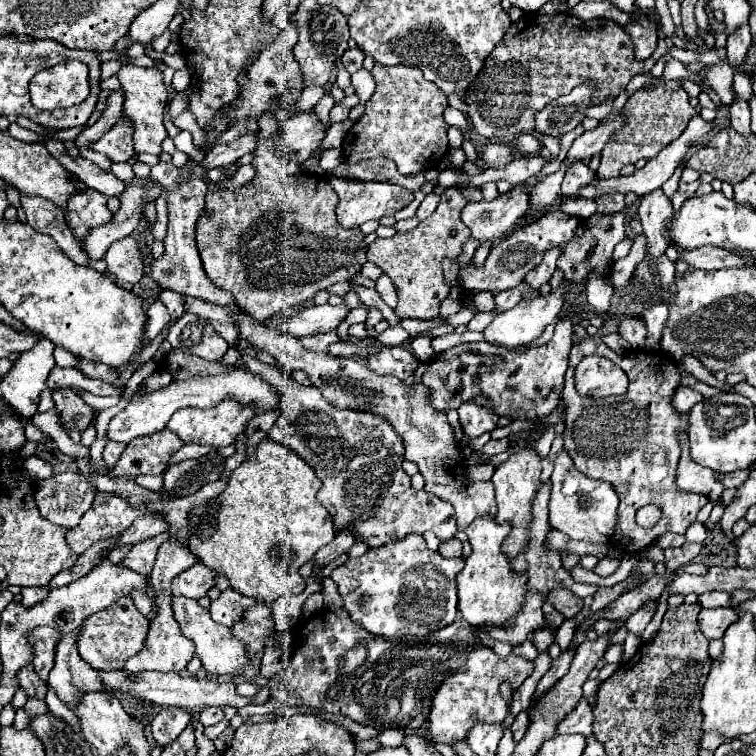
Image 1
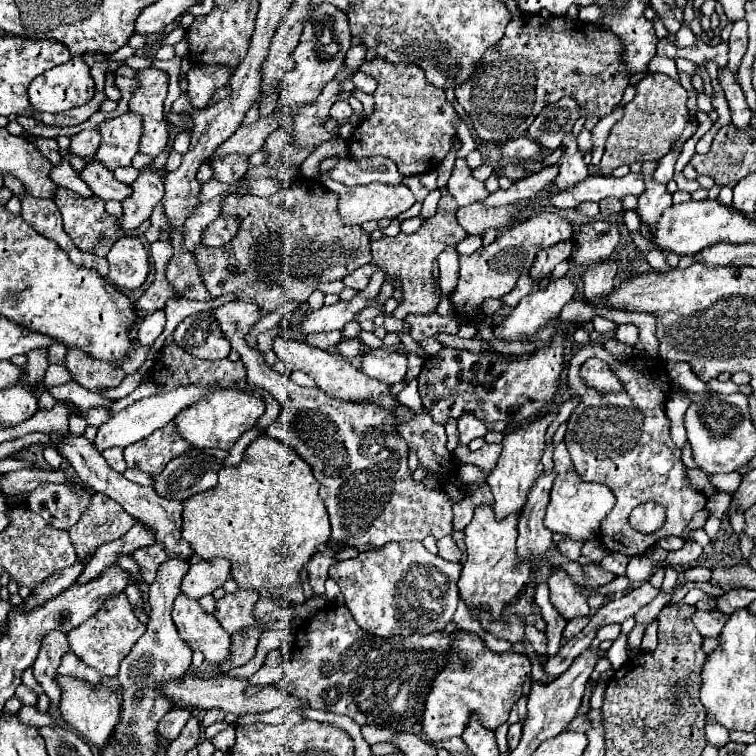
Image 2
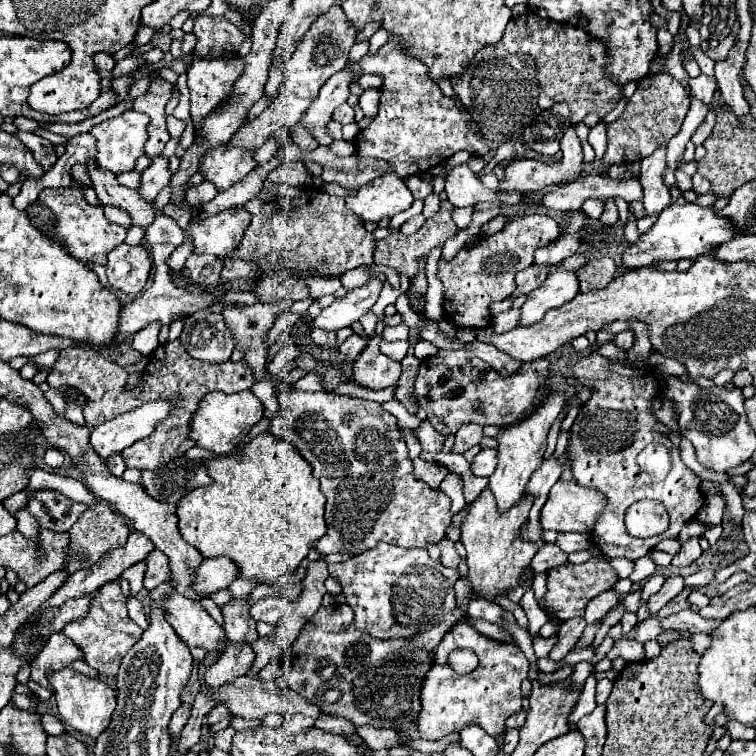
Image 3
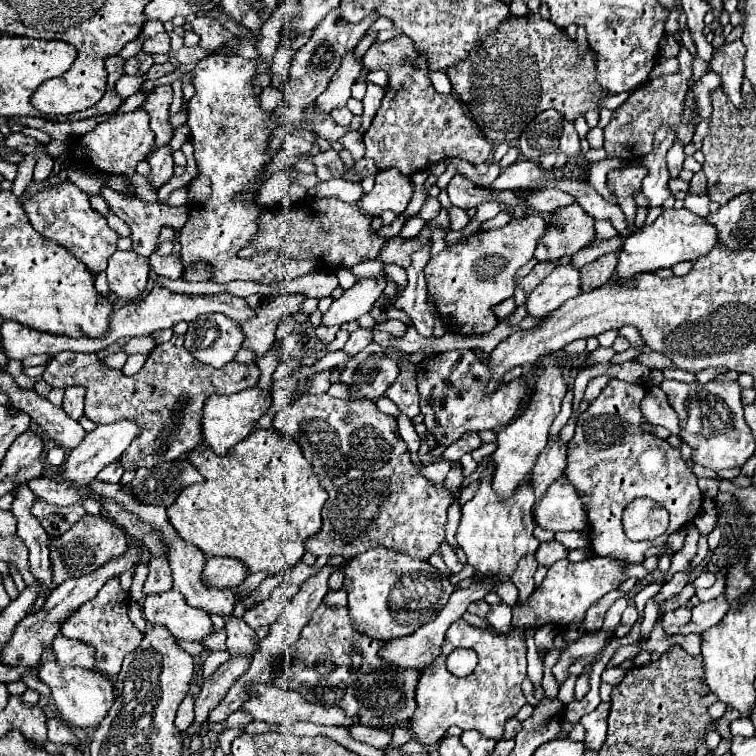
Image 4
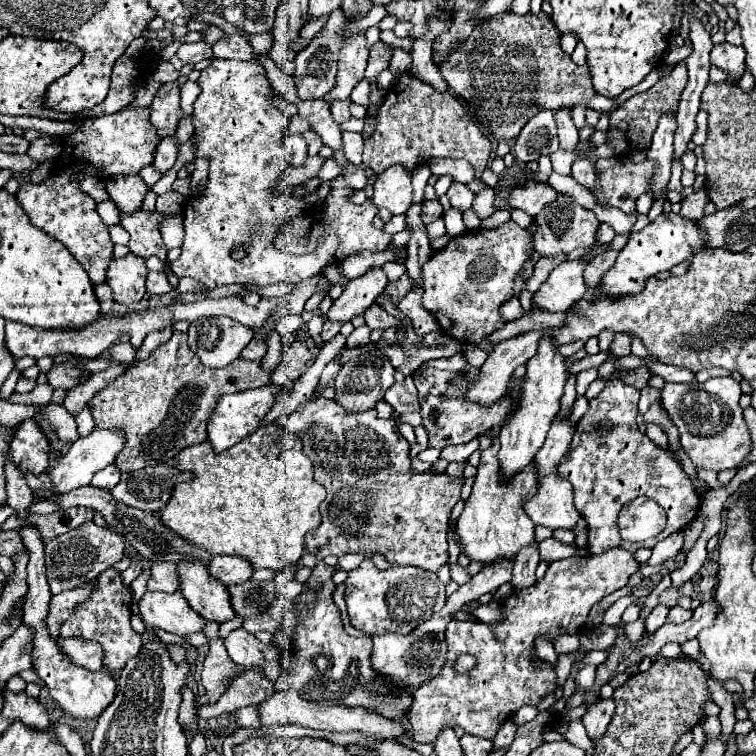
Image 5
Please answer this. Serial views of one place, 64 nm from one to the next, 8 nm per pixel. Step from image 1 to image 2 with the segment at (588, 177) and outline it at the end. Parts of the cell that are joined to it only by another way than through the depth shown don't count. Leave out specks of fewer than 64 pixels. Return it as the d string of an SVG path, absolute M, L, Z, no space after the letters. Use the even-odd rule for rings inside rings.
M566 136L564 138L564 144L566 144L566 152L564 156L560 158L560 174L556 176L556 186L560 192L576 186L578 182L586 180L588 178L588 166L584 164L578 148L576 148L576 140Z

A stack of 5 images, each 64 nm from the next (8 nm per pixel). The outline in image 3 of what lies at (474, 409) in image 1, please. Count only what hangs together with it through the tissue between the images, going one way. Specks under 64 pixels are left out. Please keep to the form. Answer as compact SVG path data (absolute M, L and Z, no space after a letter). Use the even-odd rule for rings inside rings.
M462 424L460 428L458 428L458 432L456 432L456 442L454 442L454 448L452 448L452 452L458 452L458 454L462 454L462 452L466 452L470 446L474 446L474 444L480 444L480 440L482 440L482 426L480 424Z

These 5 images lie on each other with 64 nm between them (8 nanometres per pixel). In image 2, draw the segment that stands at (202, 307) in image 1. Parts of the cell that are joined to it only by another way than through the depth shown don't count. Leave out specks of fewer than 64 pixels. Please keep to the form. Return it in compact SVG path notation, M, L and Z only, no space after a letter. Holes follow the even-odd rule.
M226 302L210 312L210 316L218 322L222 334L230 340L232 348L240 354L248 380L252 384L260 384L266 392L272 392L276 400L282 406L282 414L278 420L266 428L266 436L282 440L290 448L298 452L302 460L306 460L312 466L314 476L320 482L320 498L324 500L324 506L330 514L332 524L332 536L328 544L344 542L346 546L356 546L362 552L380 548L388 542L404 542L404 540L424 540L428 534L434 538L444 538L452 534L452 502L444 492L428 490L424 484L416 484L412 480L412 472L406 466L408 458L408 446L404 444L404 438L396 432L394 420L390 412L384 412L382 408L372 408L370 404L344 404L342 400L332 400L330 396L324 396L320 388L302 388L292 382L290 376L278 374L274 368L270 368L262 354L256 348L250 348L244 340L246 332L250 332L252 324L260 320L262 312L256 308L256 304L244 304L244 302Z

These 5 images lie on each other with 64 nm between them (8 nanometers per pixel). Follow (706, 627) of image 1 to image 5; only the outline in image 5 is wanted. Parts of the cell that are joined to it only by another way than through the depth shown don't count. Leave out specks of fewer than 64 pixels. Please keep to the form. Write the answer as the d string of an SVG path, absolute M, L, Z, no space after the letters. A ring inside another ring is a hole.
M682 606L670 608L668 618L666 618L666 622L672 622L672 624L682 624L682 622L686 622L686 620L688 620L688 610L684 610Z

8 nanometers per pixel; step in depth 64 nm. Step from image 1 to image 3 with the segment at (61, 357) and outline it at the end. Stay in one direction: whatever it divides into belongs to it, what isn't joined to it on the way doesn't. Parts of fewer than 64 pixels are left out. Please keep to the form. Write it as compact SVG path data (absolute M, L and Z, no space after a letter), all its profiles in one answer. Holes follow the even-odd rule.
M51 349L45 353L41 353L34 358L30 358L30 362L34 365L40 365L43 367L51 367L57 360L60 351L58 349Z

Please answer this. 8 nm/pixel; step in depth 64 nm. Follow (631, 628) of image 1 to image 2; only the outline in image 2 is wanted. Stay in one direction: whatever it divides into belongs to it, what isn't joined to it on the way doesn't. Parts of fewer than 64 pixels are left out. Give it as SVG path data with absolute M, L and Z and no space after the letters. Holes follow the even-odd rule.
M660 590L660 594L650 604L646 604L644 608L640 608L640 612L634 616L636 624L648 624L648 622L652 622L658 616L658 612L668 604L668 600L670 600L670 594L664 594Z

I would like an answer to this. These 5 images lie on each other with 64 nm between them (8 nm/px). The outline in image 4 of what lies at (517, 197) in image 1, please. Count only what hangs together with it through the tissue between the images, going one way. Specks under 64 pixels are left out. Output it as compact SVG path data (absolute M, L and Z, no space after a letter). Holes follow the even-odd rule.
M450 208L450 224L452 224L452 230L462 230L466 224L468 224L468 212L462 210L462 208Z

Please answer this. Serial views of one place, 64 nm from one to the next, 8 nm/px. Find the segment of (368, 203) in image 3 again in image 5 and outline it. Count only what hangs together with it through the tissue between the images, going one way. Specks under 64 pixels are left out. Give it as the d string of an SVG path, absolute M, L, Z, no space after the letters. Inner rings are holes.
M392 166L378 174L372 202L376 208L388 208L392 214L404 214L412 204L410 172L400 166Z

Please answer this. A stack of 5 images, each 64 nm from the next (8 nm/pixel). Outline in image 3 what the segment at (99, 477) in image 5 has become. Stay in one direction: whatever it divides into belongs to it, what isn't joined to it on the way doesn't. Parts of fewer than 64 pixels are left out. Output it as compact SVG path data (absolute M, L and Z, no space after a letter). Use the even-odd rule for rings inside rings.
M116 452L114 456L108 456L108 458L106 458L106 464L108 464L110 472L114 472L116 476L122 476L122 472L126 470L126 464L124 464L120 452Z

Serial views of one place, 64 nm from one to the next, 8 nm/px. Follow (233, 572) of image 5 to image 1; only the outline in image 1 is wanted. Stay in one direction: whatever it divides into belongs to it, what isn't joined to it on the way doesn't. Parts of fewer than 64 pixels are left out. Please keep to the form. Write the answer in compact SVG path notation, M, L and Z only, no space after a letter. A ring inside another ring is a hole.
M202 562L194 564L176 580L172 580L172 596L186 596L186 598L202 598L214 586L214 570L206 568Z

